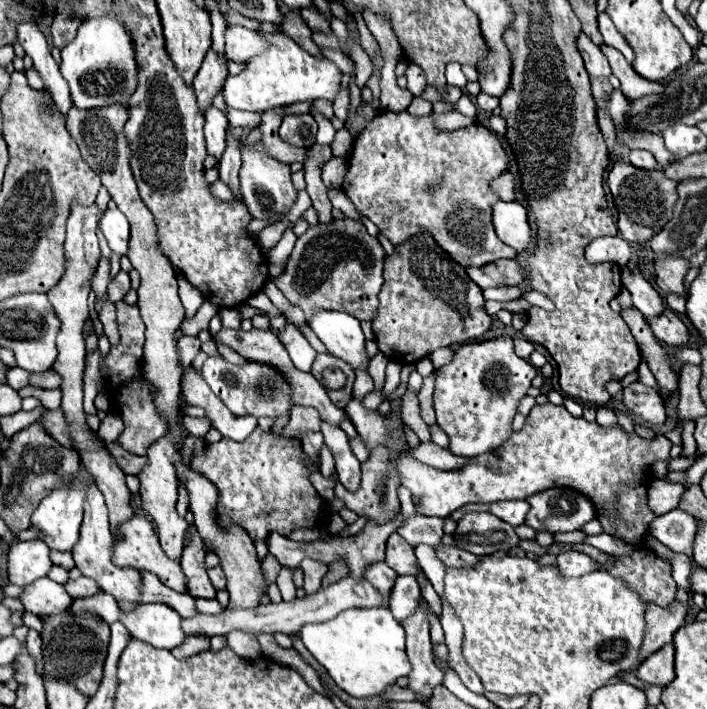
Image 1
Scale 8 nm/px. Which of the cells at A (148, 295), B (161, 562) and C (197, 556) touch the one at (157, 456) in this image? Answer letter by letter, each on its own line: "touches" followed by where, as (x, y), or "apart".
A: touches (172, 439)
B: touches (158, 539)
C: touches (185, 542)

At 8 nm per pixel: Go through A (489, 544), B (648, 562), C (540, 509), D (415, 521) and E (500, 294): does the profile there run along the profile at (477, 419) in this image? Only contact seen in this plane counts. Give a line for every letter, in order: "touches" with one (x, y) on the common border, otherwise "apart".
A: apart
B: touches (493, 449)
C: apart
D: apart
E: apart

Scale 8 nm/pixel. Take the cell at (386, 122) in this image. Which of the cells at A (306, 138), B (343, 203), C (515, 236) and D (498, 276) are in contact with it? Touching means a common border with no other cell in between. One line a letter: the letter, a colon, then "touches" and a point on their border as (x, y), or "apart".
A: apart
B: touches (349, 199)
C: touches (495, 231)
D: touches (491, 262)

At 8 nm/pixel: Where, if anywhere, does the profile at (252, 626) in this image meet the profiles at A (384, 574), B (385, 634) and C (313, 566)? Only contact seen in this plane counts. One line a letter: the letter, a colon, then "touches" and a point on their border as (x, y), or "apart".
A: touches (375, 587)
B: touches (340, 612)
C: touches (315, 591)

